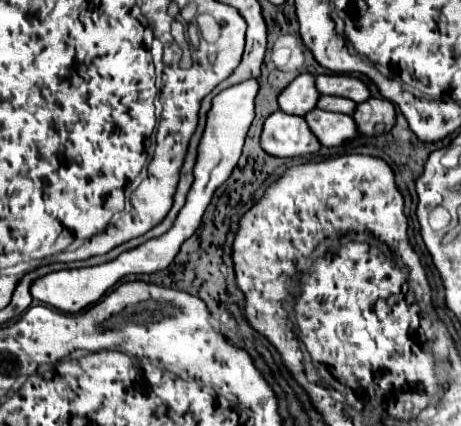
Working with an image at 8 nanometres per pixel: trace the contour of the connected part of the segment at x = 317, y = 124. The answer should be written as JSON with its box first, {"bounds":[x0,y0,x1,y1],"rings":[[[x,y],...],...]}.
{"bounds":[304,110,358,148],"rings":[[[312,110],[304,116],[308,122],[308,128],[312,134],[316,134],[318,142],[326,148],[340,146],[346,140],[352,140],[358,136],[356,124],[352,116],[348,114],[336,114],[336,112],[324,112],[324,110]]]}

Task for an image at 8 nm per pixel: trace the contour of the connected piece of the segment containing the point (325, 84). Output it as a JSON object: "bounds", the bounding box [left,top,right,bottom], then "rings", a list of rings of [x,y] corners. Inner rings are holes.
{"bounds":[316,74,370,102],"rings":[[[346,74],[316,76],[316,90],[320,94],[342,96],[342,98],[350,98],[354,102],[364,102],[370,98],[368,86],[362,80],[358,80],[354,76],[346,76]]]}

